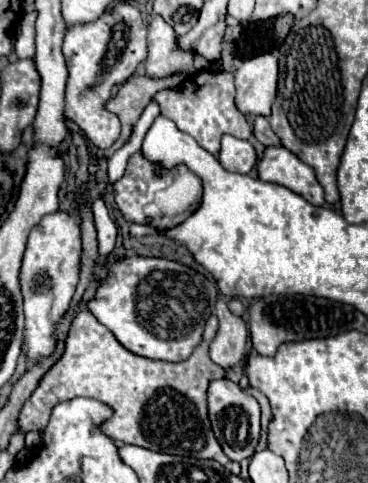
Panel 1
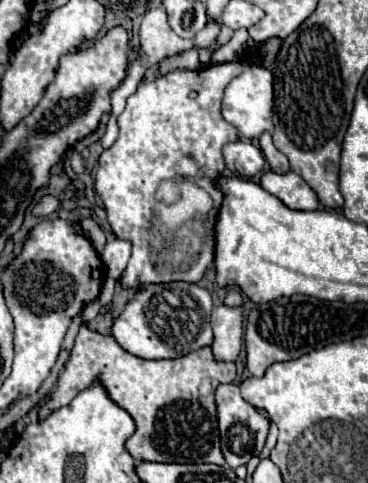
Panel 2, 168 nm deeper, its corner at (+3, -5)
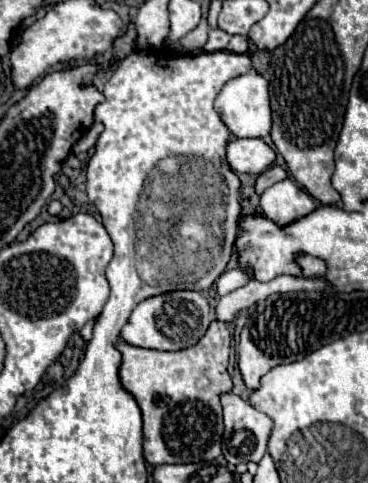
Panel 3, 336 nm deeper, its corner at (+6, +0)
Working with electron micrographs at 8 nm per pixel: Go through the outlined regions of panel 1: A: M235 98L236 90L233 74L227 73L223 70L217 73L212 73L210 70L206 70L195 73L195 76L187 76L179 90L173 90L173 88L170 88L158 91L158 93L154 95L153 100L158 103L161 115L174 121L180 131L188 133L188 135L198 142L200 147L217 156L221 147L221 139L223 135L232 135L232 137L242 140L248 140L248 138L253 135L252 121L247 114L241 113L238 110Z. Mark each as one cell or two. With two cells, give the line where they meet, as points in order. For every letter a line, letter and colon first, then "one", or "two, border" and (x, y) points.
A: one

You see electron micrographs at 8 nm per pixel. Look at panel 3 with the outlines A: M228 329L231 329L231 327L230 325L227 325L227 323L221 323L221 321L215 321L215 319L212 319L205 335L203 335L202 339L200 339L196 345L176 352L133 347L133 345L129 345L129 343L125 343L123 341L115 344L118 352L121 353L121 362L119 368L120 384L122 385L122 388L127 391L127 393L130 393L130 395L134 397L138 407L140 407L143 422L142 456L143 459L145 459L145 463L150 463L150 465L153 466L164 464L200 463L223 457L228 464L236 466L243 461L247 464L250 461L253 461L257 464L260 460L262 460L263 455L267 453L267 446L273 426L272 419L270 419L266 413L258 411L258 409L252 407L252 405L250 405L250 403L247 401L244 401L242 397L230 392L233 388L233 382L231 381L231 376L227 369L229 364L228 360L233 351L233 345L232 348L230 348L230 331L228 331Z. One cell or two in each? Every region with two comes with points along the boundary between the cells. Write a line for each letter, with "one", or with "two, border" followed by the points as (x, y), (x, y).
A: two, border (229, 392), (224, 391), (219, 396), (223, 425), (220, 442), (222, 456)

